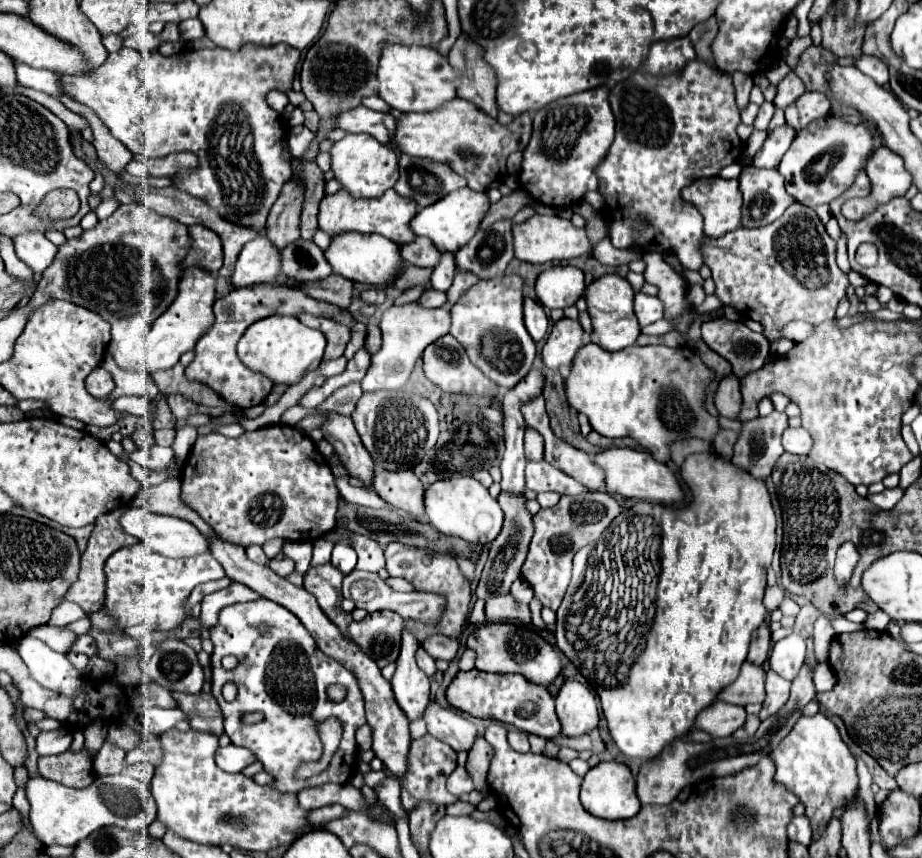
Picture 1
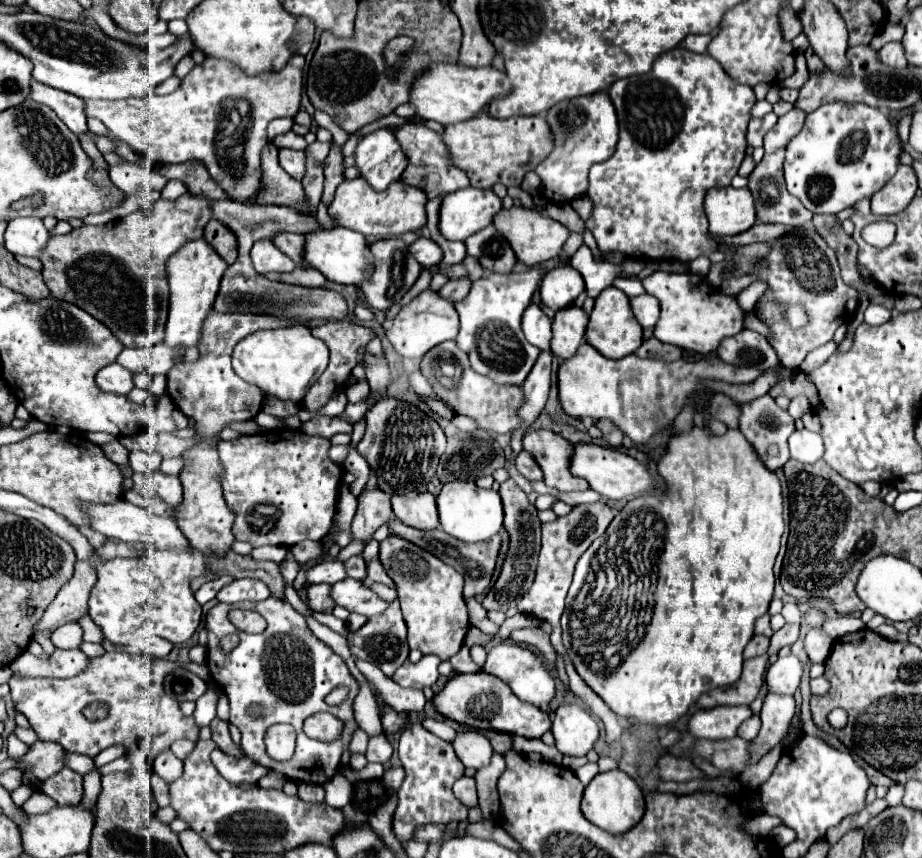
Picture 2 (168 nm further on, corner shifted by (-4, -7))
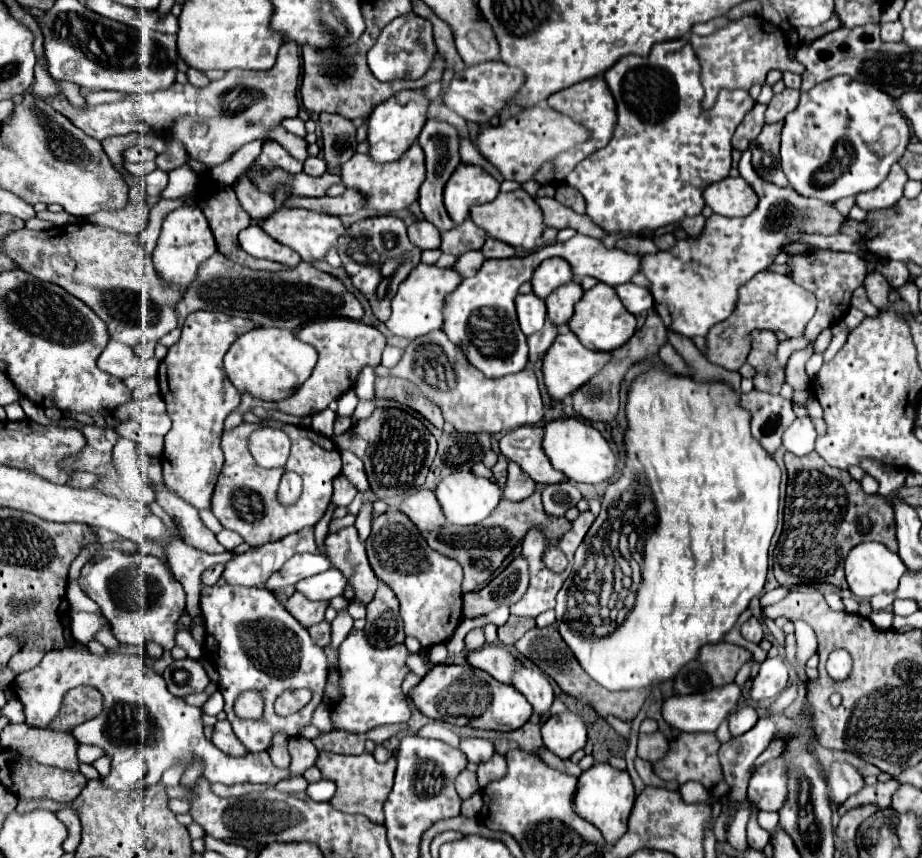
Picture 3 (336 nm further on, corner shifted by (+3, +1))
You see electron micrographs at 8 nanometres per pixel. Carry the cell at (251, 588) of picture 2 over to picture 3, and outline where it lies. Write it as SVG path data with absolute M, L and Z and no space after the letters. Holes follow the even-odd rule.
M303 528L301 532L295 532L295 534L289 534L277 542L267 542L263 546L257 546L257 548L251 548L249 552L245 554L237 554L233 556L233 560L229 560L225 564L225 572L223 572L223 578L227 584L231 586L263 586L265 580L269 580L269 576L273 572L277 572L291 556L295 554L301 554L301 552L317 552L317 546L315 546L315 540L313 540L313 528Z

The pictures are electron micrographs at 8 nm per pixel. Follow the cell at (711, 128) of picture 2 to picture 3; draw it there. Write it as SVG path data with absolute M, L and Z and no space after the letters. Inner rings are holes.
M679 38L653 44L647 58L625 56L605 72L605 82L617 104L613 138L603 150L597 150L579 162L565 182L583 194L587 202L585 214L607 234L601 238L607 248L615 248L621 238L629 238L643 230L657 230L681 222L683 218L699 216L705 206L701 196L703 188L729 176L733 132L755 102L747 90L721 90L715 106L705 110L701 104L703 86L699 66L689 40Z

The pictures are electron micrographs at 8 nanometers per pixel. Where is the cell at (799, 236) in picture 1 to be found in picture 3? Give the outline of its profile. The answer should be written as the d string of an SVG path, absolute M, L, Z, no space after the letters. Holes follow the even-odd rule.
M815 248L811 252L805 254L791 254L787 260L787 276L795 282L801 284L805 290L813 292L817 296L817 312L813 316L813 320L807 324L803 338L809 340L809 350L813 350L813 342L819 336L819 332L827 326L833 326L835 322L839 322L845 312L849 310L849 300L853 290L863 284L865 280L865 262L859 258L859 254L847 254L847 252L834 252L829 250L821 250Z

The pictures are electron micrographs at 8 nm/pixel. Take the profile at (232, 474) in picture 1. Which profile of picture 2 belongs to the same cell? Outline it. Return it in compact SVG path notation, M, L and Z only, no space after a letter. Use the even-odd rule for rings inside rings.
M282 428L258 432L252 436L240 436L238 440L220 442L218 452L224 464L222 490L228 508L234 512L236 520L232 526L234 538L248 542L252 546L294 546L304 540L322 540L332 524L336 512L338 488L342 482L344 468L328 458L330 440L320 436L308 436L302 430Z

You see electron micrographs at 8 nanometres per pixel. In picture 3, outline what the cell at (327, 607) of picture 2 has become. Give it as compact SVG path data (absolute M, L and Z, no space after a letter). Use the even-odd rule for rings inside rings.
M295 592L285 606L295 616L295 620L299 620L299 624L303 624L307 628L307 626L317 624L317 622L323 620L325 610L327 610L329 604L327 602L305 600L305 596L301 596L301 592Z

